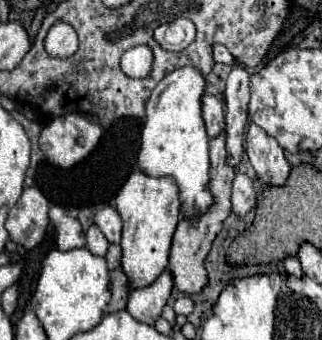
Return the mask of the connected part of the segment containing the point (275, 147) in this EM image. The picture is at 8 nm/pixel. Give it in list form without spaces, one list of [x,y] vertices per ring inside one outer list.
[[[250,123],[246,139],[248,139],[246,153],[250,157],[250,165],[254,167],[258,179],[264,185],[274,185],[274,187],[284,185],[290,175],[290,165],[278,141],[266,135],[266,131],[262,131],[254,123]]]

